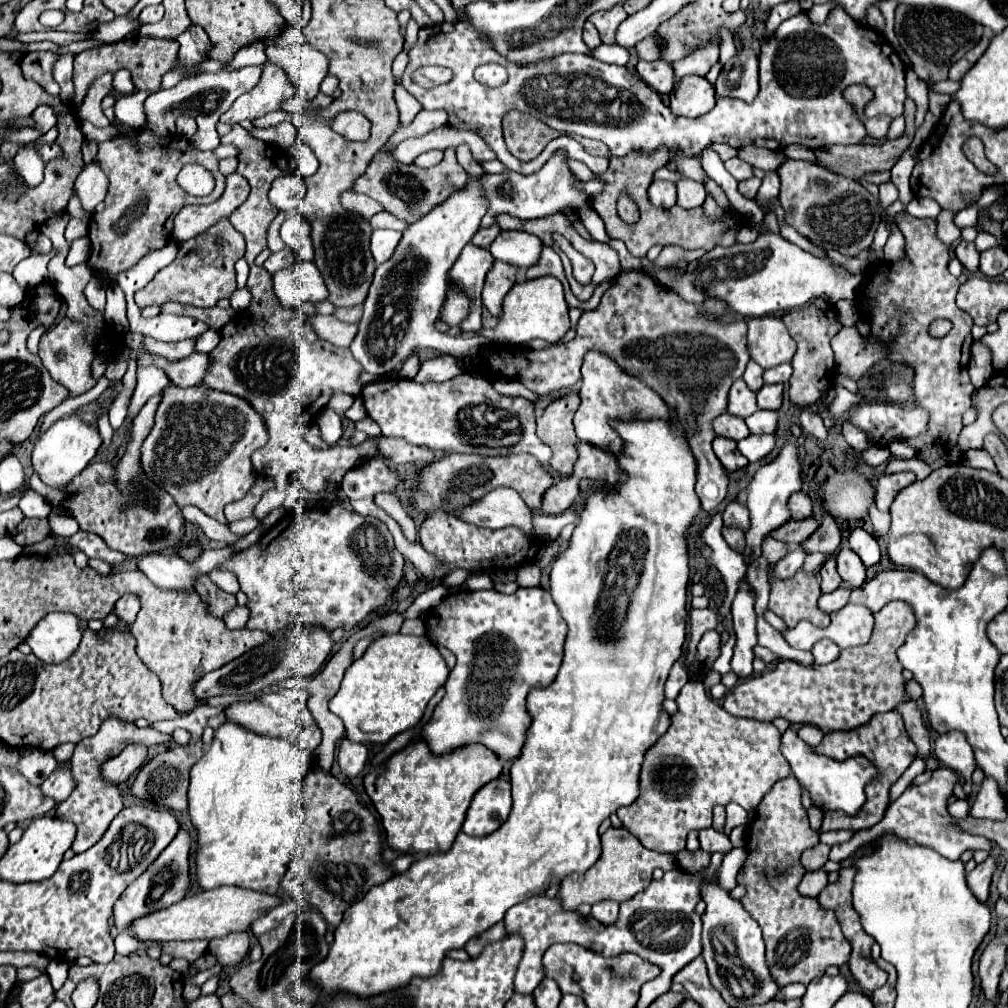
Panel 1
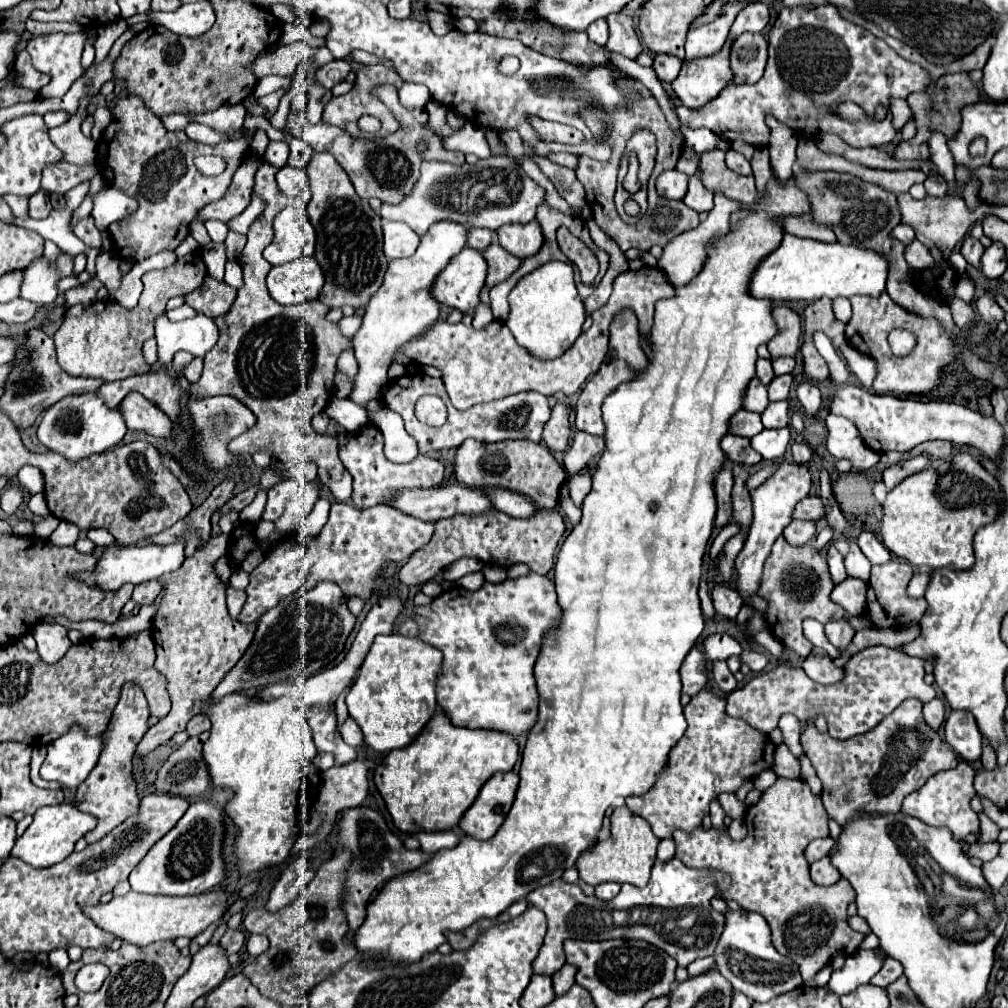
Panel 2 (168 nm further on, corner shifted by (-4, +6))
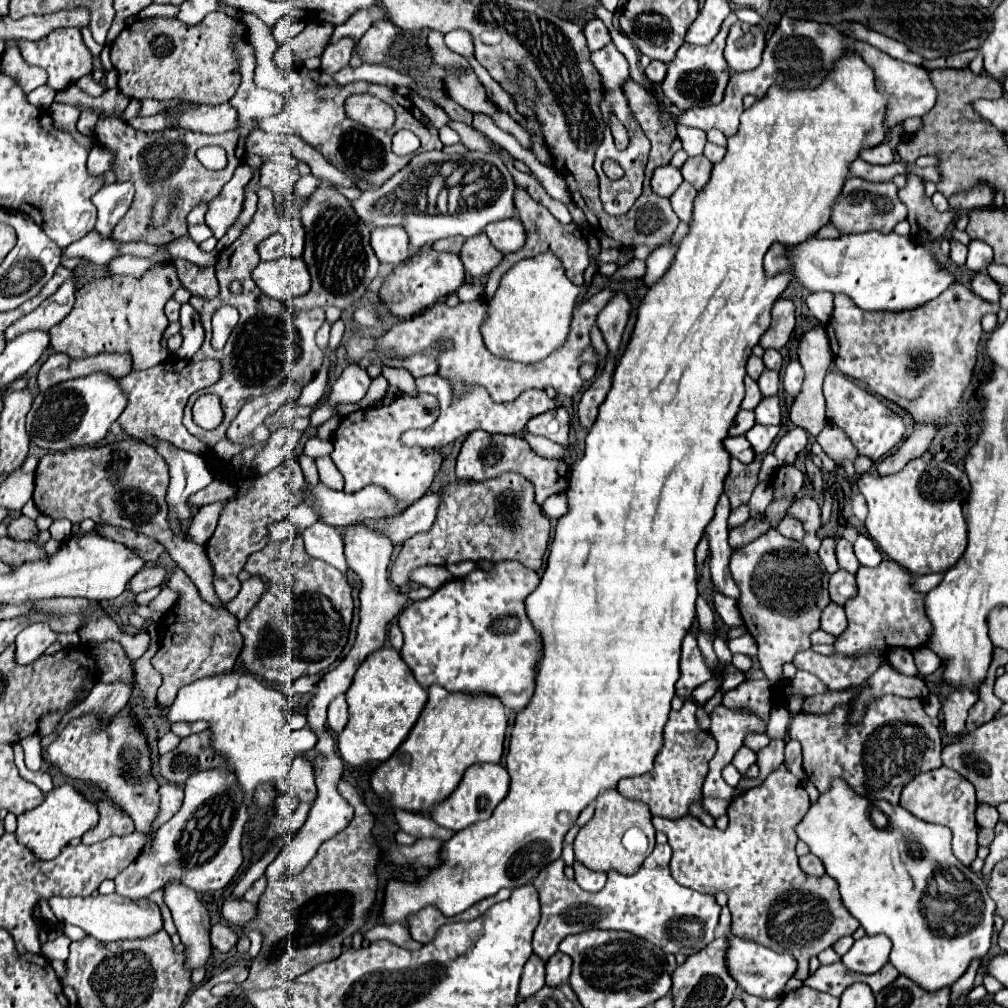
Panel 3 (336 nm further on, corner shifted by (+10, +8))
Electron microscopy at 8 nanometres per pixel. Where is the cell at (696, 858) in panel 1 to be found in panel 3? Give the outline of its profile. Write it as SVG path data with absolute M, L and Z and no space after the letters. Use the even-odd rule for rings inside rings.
M782 764L780 768L772 770L764 784L742 792L736 796L728 806L728 828L706 828L700 820L692 818L690 814L678 818L678 820L666 820L660 816L652 818L652 824L658 832L666 834L668 844L672 848L672 860L670 860L670 872L672 878L686 888L716 894L718 890L724 890L728 894L728 906L732 914L732 932L736 936L742 936L742 940L756 940L756 944L762 944L766 948L772 948L774 952L786 952L792 954L798 960L798 972L796 978L802 982L808 978L808 960L822 950L830 948L838 938L850 936L860 926L858 920L846 912L838 882L824 874L824 876L806 876L802 868L798 866L796 856L796 842L798 836L794 832L796 824L802 820L810 806L808 794L802 786L802 782Z

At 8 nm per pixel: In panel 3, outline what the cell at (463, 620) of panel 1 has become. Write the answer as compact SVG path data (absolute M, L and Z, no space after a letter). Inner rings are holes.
M496 562L492 570L480 570L456 578L438 588L428 600L412 602L398 618L398 626L404 634L404 648L400 656L412 670L416 682L424 688L434 684L450 692L488 692L496 694L502 704L514 712L520 712L534 694L536 668L542 658L542 638L532 628L524 600L538 586L540 576L522 566L520 562Z

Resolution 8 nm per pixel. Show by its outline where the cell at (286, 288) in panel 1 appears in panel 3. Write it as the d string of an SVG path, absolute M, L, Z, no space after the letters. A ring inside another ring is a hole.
M294 256L260 262L252 270L252 280L266 296L276 300L304 296L310 290L310 274L306 262Z

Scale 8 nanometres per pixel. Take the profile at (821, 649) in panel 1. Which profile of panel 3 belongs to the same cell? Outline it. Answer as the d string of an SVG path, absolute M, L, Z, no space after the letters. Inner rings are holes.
M828 604L828 608L822 612L822 630L830 632L832 636L840 636L846 630L846 614L844 614L844 606L840 604Z

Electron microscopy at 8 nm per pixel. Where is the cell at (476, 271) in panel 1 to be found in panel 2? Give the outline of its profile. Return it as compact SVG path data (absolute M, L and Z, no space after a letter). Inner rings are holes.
M464 248L438 274L434 282L434 296L440 304L452 306L462 314L476 314L480 304L480 290L484 288L488 264L480 250Z

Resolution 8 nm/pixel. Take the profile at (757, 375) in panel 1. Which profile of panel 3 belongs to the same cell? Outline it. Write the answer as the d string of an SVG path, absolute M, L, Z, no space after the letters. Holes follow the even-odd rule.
M750 356L750 358L748 358L748 366L746 366L746 370L748 370L748 376L750 376L752 380L758 380L760 374L762 374L762 370L764 370L764 362L762 362L762 358L758 358L758 356Z

